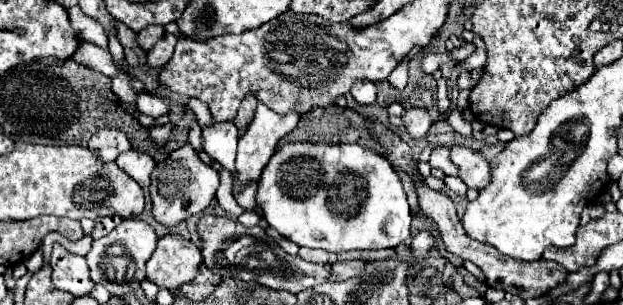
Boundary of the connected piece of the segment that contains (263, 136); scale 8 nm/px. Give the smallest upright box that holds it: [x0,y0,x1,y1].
[232,103,300,195]

